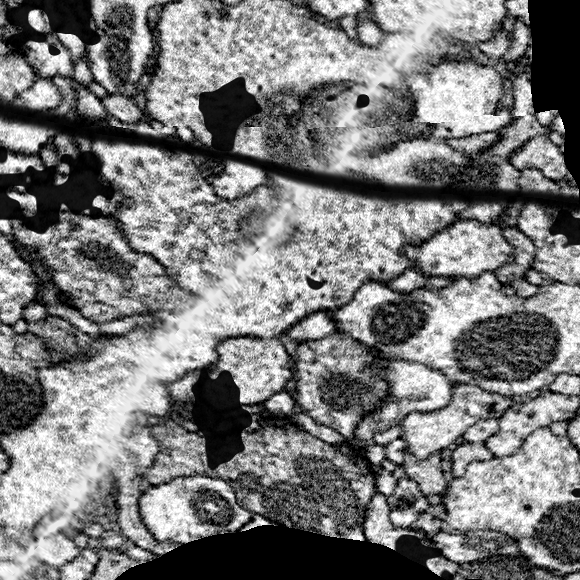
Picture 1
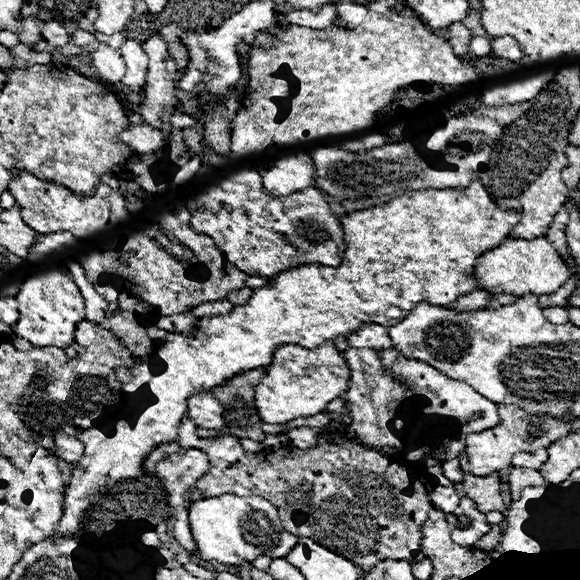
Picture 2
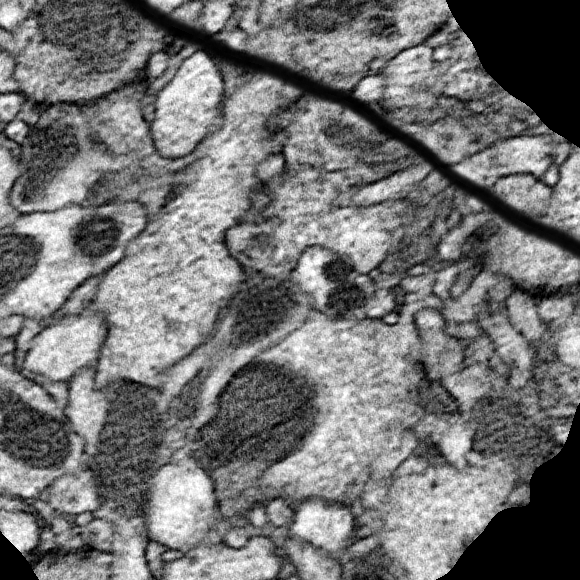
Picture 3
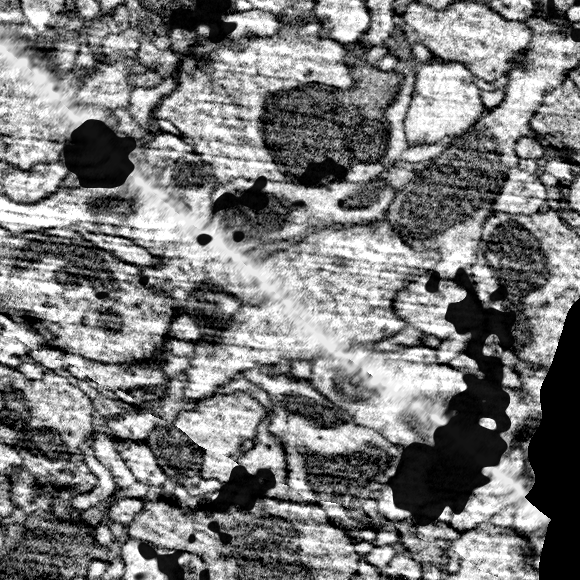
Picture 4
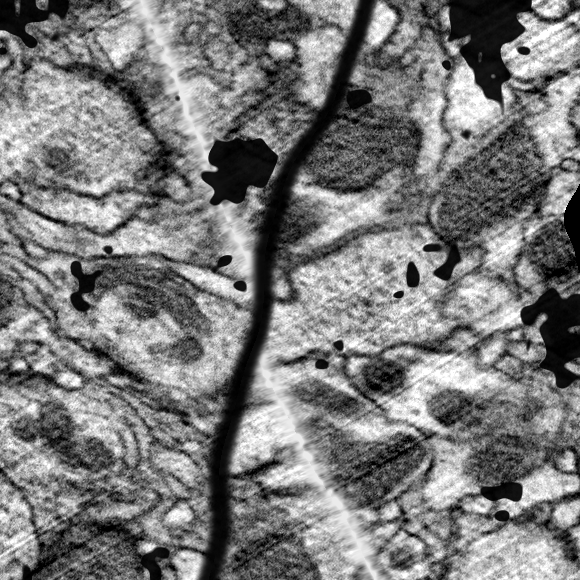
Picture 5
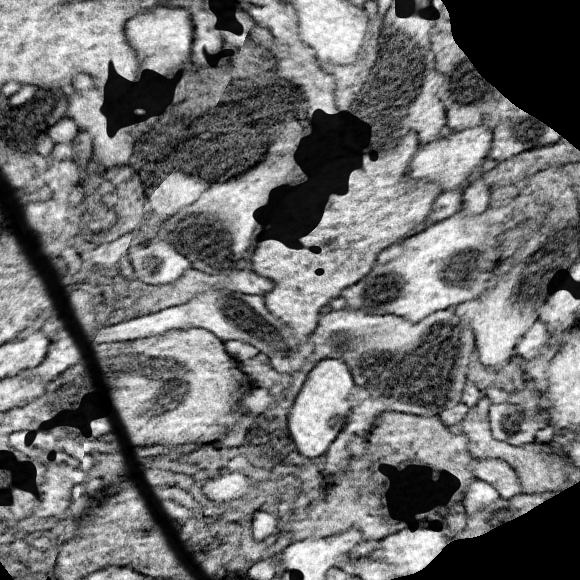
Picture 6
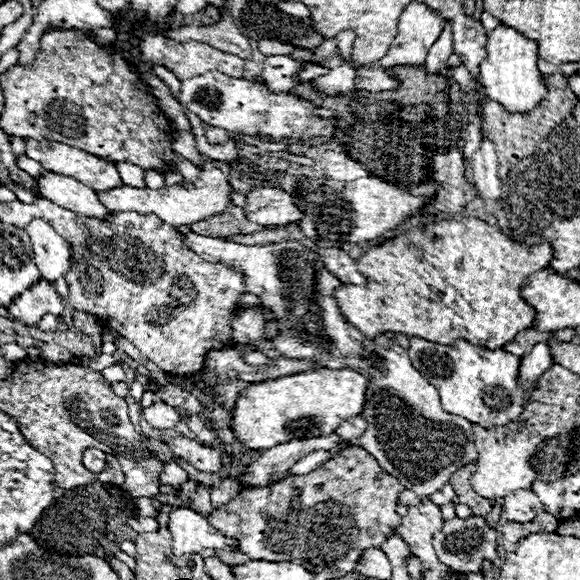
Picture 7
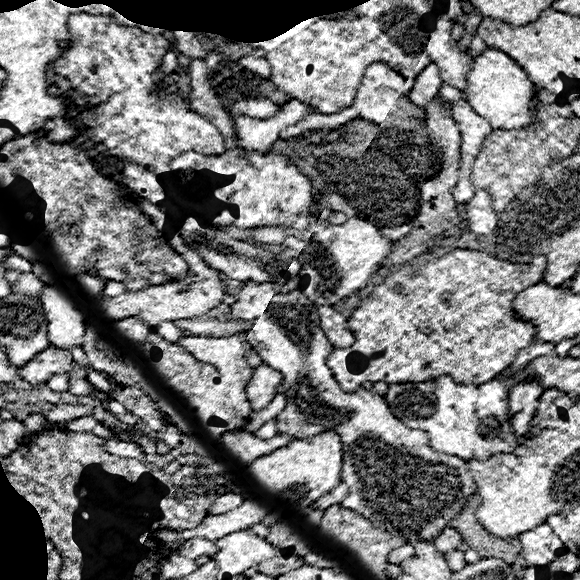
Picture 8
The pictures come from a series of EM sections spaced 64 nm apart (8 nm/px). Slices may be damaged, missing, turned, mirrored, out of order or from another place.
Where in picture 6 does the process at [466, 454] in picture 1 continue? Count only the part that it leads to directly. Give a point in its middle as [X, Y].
[537, 366]

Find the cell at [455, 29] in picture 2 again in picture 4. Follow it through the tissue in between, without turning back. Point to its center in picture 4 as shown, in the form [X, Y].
[374, 54]

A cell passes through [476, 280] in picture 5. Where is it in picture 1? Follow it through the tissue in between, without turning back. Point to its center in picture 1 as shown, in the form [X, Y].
[470, 248]

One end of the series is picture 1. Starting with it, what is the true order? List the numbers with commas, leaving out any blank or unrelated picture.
1, 2, 3, 4, 5, 6, 7, 8

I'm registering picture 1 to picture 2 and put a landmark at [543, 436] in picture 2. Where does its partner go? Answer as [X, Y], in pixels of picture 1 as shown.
[496, 409]

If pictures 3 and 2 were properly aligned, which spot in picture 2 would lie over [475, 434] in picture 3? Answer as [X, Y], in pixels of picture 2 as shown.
[240, 10]

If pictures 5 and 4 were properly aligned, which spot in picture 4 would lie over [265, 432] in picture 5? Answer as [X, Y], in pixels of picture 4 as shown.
[232, 423]

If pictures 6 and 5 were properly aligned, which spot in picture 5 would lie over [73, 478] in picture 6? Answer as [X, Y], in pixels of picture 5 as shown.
[39, 334]

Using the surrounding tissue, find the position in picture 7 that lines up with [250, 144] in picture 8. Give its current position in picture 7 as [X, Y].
[277, 76]

